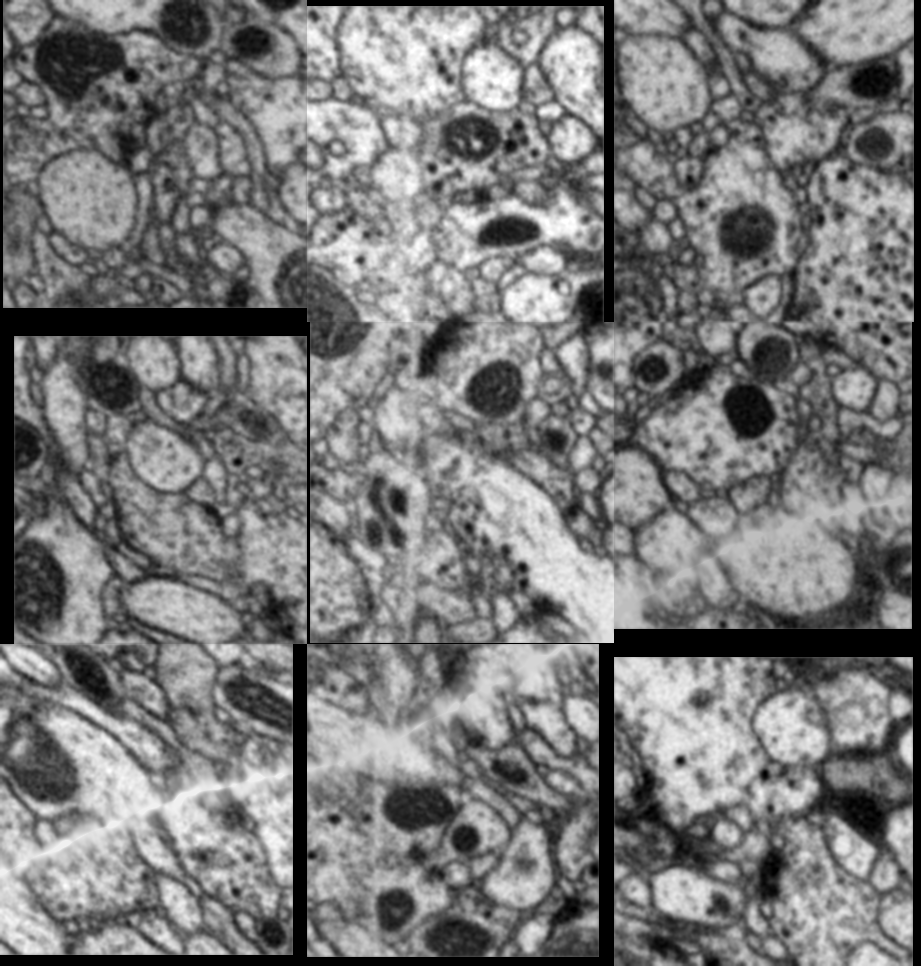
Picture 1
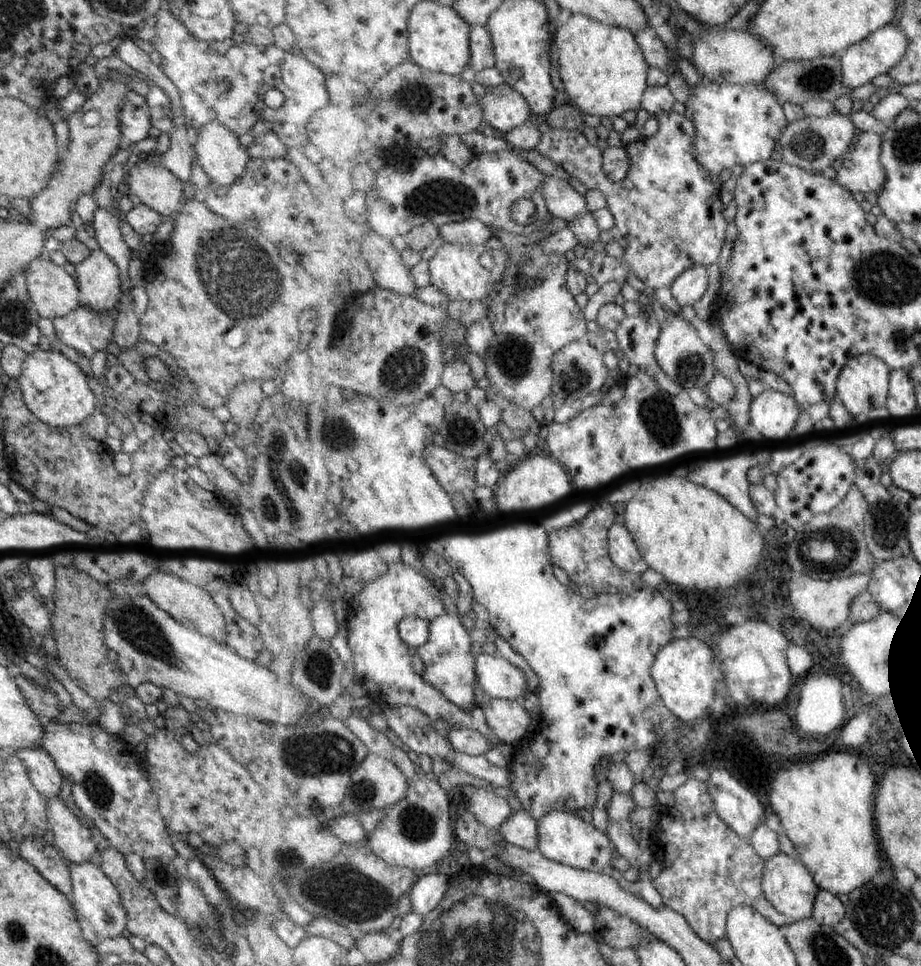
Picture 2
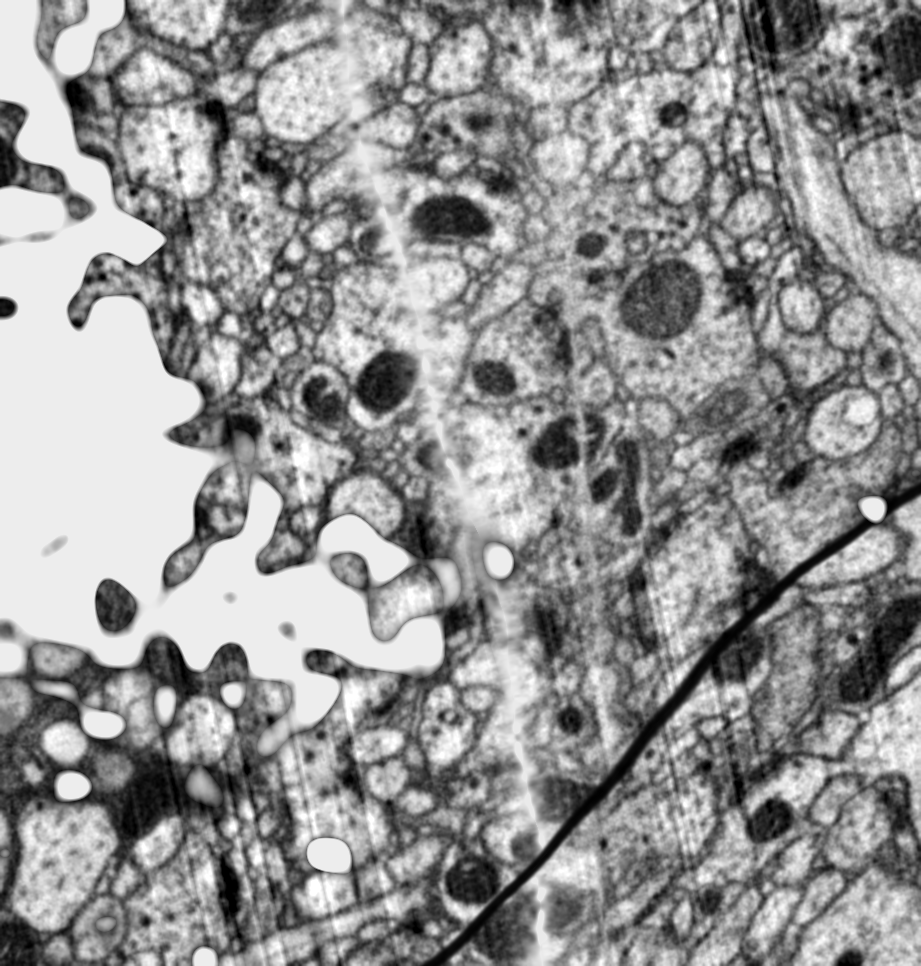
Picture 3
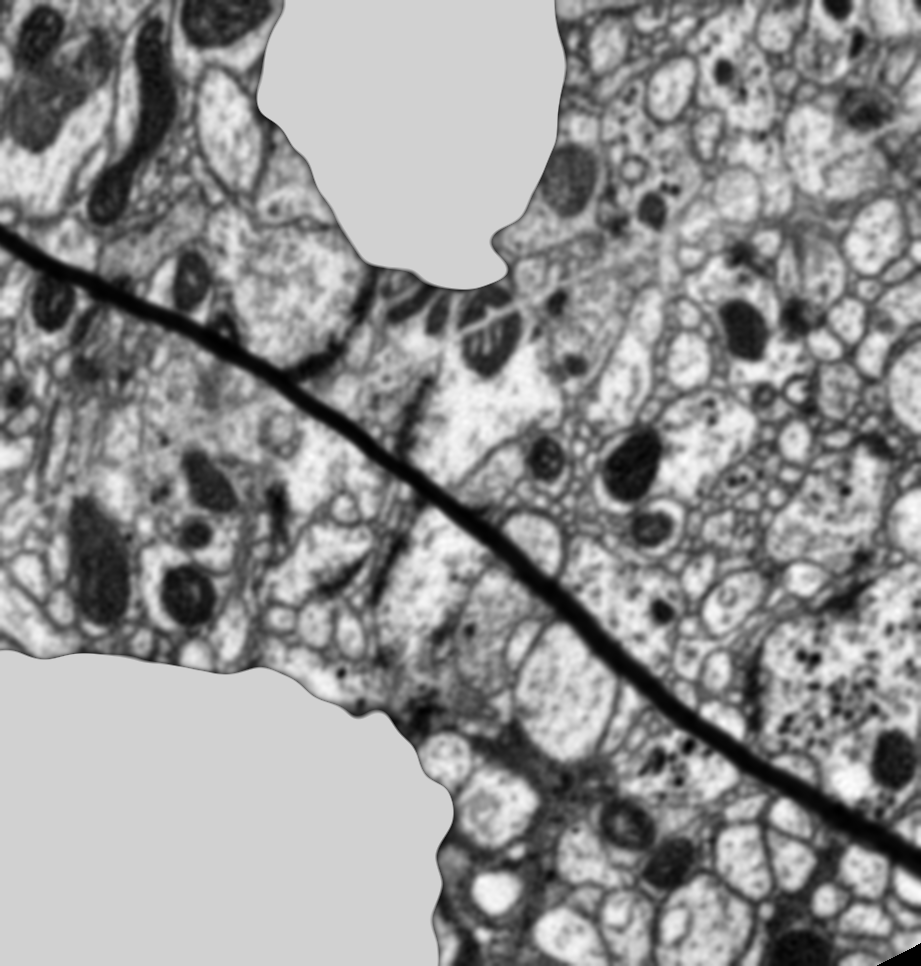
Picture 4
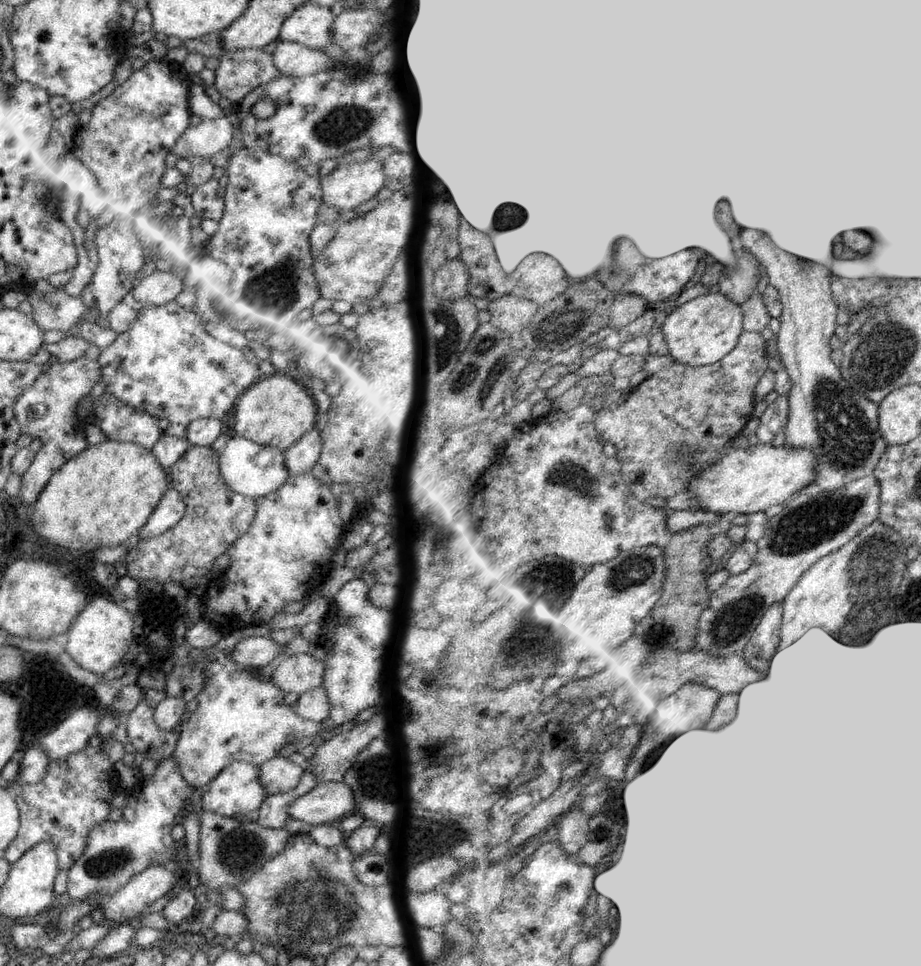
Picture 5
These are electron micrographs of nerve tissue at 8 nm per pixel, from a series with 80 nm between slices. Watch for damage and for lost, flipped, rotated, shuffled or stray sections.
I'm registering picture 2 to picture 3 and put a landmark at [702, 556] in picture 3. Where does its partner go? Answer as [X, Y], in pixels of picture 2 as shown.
[195, 535]

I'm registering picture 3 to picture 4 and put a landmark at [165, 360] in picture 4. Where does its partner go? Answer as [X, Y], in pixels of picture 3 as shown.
[666, 752]

